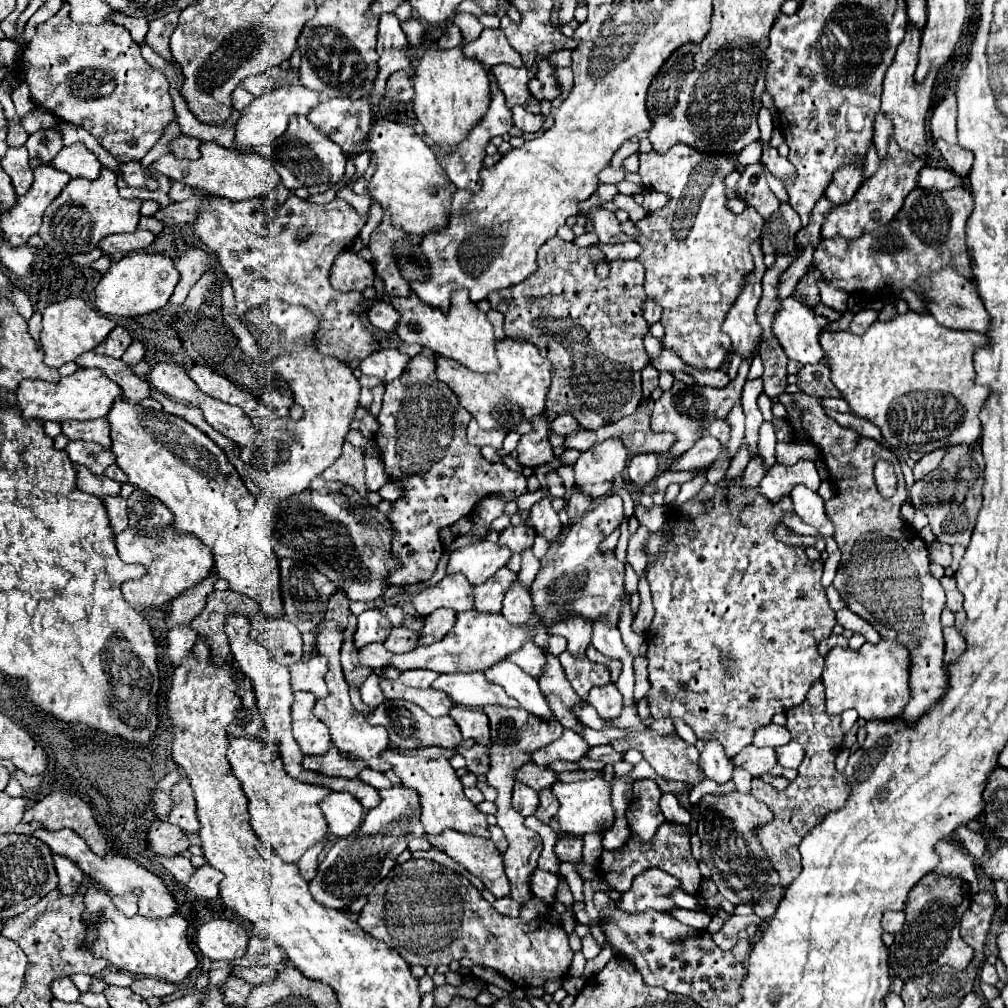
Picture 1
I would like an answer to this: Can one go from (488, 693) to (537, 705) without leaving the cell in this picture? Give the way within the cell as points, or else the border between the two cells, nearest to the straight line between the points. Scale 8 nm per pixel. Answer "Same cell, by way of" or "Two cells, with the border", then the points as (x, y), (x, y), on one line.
Two cells, with the border (483, 670), (488, 681), (501, 685), (510, 697), (513, 697), (520, 703), (521, 708)

